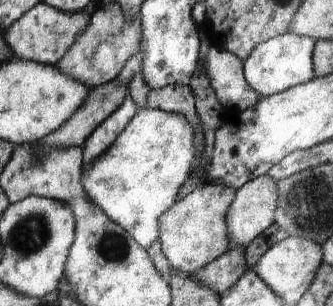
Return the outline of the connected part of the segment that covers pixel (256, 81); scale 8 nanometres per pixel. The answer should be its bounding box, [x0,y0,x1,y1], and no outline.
[243,33,315,97]

